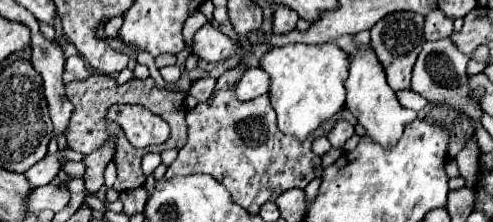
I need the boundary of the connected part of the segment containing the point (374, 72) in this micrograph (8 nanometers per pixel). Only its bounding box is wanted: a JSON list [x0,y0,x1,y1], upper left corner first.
[346,48,416,148]

